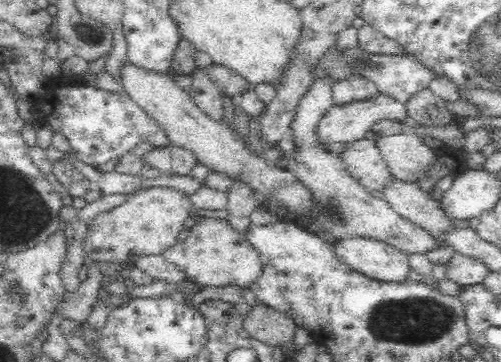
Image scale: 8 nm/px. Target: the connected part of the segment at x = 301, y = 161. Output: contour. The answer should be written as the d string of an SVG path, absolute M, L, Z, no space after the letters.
M315 79L305 93L301 103L297 105L297 111L290 123L293 131L293 143L296 153L286 166L293 174L299 176L301 182L311 190L313 194L313 217L309 219L313 225L321 229L323 233L329 233L336 241L344 237L369 236L385 242L405 252L408 256L425 255L427 251L439 248L441 240L437 236L427 232L423 227L413 223L409 218L399 215L381 197L373 197L369 190L357 183L341 165L337 154L329 153L323 143L314 139L314 125L333 107L332 85L328 79Z

